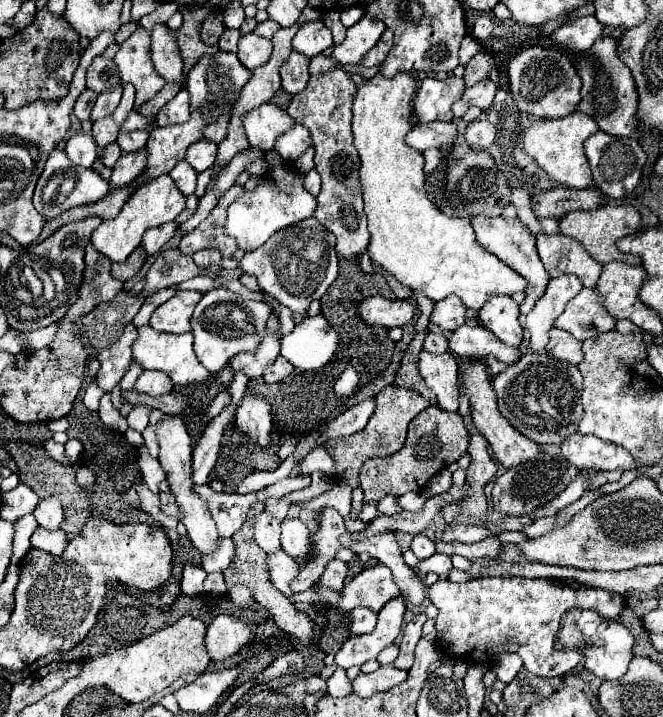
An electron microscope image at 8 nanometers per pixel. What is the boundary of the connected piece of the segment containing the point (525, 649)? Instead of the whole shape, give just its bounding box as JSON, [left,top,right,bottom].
[429,576,625,678]

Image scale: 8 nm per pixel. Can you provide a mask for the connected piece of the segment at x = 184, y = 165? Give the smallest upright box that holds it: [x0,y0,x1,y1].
[169,160,197,196]

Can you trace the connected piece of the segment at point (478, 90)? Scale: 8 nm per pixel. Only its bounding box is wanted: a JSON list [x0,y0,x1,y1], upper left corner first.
[452,80,497,118]

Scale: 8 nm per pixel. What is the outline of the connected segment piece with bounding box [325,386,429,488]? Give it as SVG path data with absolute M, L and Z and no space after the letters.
M387 386L375 398L377 398L375 412L373 412L371 420L367 422L367 426L363 430L359 430L357 434L345 436L345 438L329 440L325 444L325 450L335 460L333 478L339 478L339 480L349 482L351 488L359 488L357 474L359 474L359 468L363 466L363 462L367 458L373 458L373 456L389 456L389 454L395 454L405 444L405 436L407 436L409 422L419 412L423 412L425 408L429 408L429 402L425 398L421 398L417 392L413 392L409 388L399 388L399 386Z

